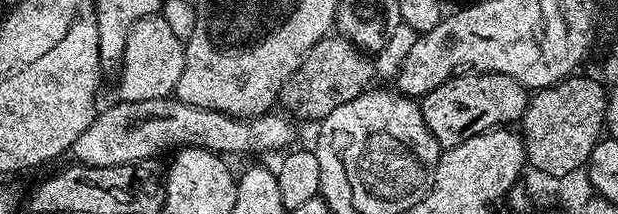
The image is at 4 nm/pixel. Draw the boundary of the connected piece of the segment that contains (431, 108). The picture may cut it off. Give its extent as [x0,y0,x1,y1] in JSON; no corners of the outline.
[419,73,530,150]

